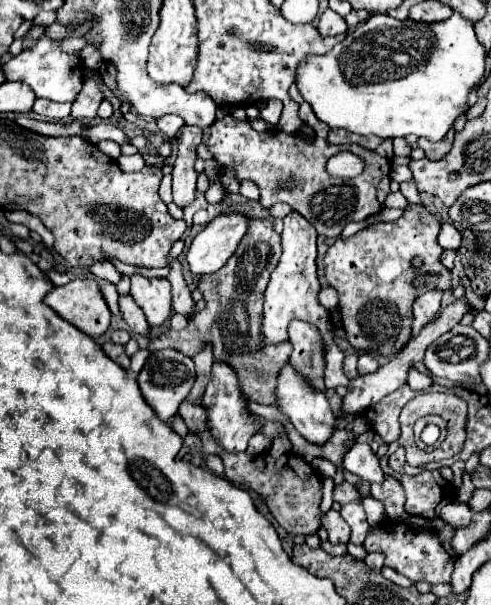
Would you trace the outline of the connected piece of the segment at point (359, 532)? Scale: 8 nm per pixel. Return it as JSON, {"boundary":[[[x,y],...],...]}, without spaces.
{"boundary":[[[356,502],[356,504],[346,504],[342,506],[340,510],[342,518],[350,524],[352,528],[352,534],[350,534],[350,542],[352,544],[362,544],[364,538],[366,538],[366,532],[368,532],[368,522],[366,522],[366,512],[362,510],[362,504]]]}

